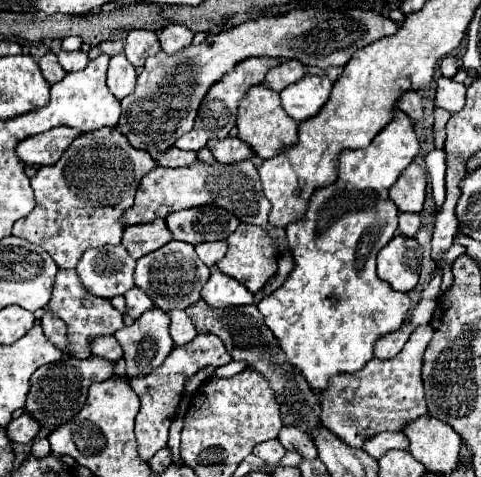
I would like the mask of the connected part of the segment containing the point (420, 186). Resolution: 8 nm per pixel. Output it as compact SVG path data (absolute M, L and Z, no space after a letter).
M411 163L401 173L397 183L391 187L389 199L399 207L399 211L419 213L425 201L425 187L427 187L425 169L417 163Z

